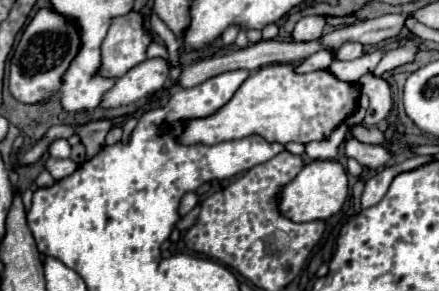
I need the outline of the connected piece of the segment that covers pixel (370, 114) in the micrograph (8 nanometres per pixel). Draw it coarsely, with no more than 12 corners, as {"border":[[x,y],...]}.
{"border":[[372,74],[358,84],[370,98],[364,126],[376,126],[392,108],[386,80]]}

